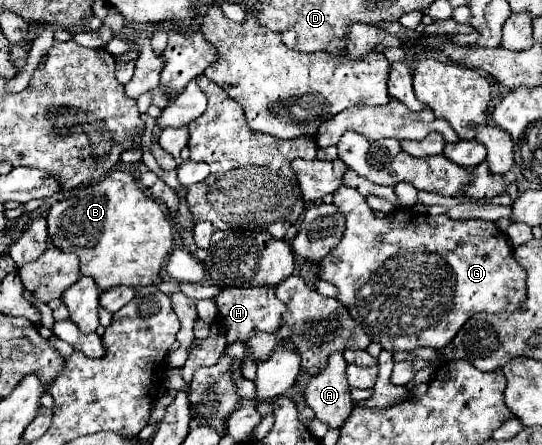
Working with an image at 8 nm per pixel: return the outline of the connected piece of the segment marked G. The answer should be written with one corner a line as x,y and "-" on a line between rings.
340,186
336,192
334,192
334,206
338,208
338,212
346,218
346,230
344,230
344,236
340,240
340,244
320,260
320,266
318,266
318,276
330,284
334,284
338,288
338,294
336,294
336,300
342,302
352,320
356,320
364,332
372,338
372,342
380,342
384,350
388,352
400,352
400,350
416,350
420,346
428,346
428,348
436,348
436,350
442,350
444,346
448,346
452,342
452,338
456,336
456,332
464,326
464,322
474,316
476,312
492,312
492,314
498,314
498,312
512,312
516,308
520,308
520,304
524,302
524,296
526,296
526,276
524,276
524,268
520,268
510,252
510,246
508,246
508,240
504,236
504,232
496,230
494,222
486,222
486,220
452,220
448,216
432,216
432,214
420,214
412,208
396,208
392,210
390,214
386,214
384,218
378,218
374,216
374,212
370,210
370,206
366,204
364,196
360,192
356,192
354,188
348,188
348,186

